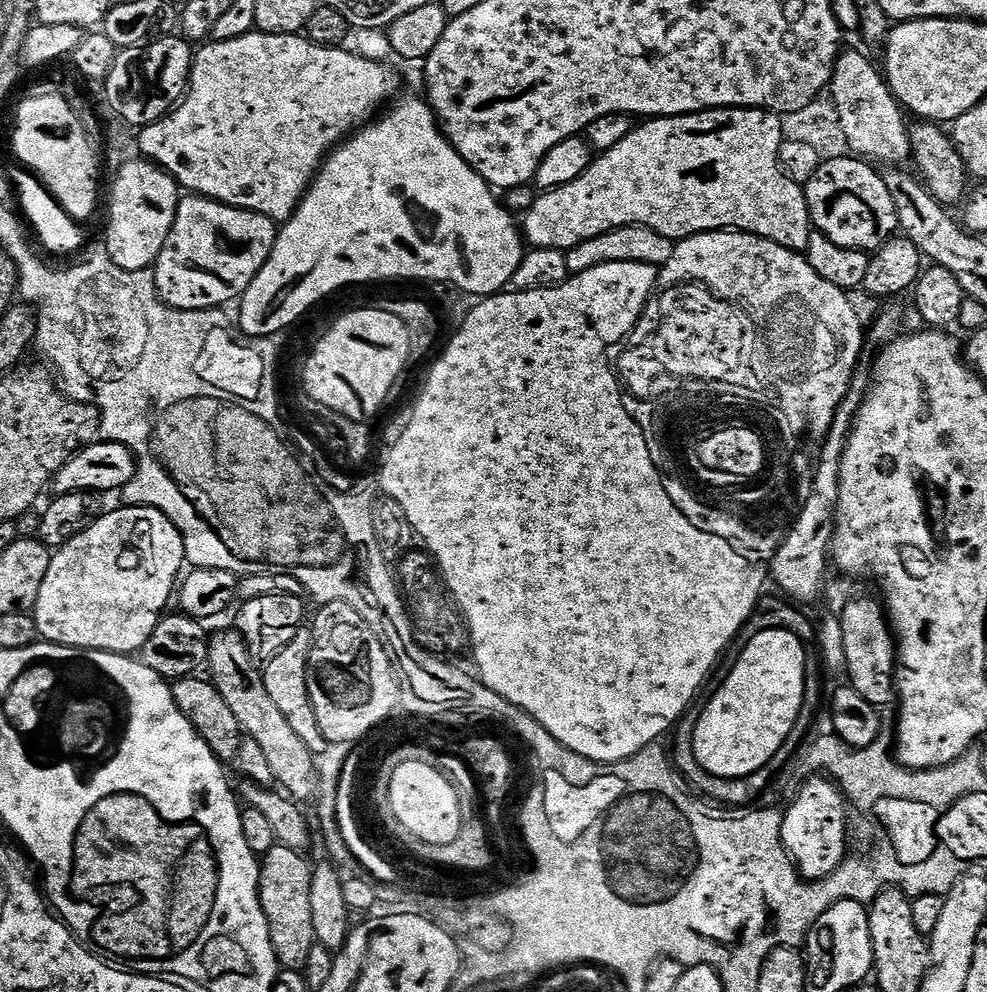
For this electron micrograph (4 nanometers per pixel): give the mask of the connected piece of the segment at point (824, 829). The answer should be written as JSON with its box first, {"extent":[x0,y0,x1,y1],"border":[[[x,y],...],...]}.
{"extent":[779,775,849,882],"border":[[[812,775],[803,781],[792,805],[783,809],[779,847],[792,859],[791,867],[808,882],[825,880],[849,855],[848,808],[839,784],[827,775]]]}

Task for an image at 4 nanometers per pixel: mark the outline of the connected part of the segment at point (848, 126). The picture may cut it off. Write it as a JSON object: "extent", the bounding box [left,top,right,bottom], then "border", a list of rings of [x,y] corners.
{"extent":[828,50,911,166],"border":[[[856,50],[843,51],[828,92],[837,107],[839,126],[851,153],[874,162],[886,162],[888,166],[901,165],[911,157],[911,131],[904,118],[905,111],[890,91],[884,74],[866,55]]]}

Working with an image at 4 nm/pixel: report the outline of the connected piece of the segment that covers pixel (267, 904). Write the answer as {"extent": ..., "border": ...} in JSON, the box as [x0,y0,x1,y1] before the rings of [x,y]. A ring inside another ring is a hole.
{"extent":[259,844,317,973],"border":[[[275,844],[259,861],[260,873],[260,905],[266,914],[266,922],[270,926],[270,942],[274,946],[277,965],[289,972],[303,973],[306,958],[310,958],[310,950],[317,947],[314,934],[314,914],[310,914],[310,882],[313,865],[308,864],[309,857],[302,852],[295,852],[281,844]]]}

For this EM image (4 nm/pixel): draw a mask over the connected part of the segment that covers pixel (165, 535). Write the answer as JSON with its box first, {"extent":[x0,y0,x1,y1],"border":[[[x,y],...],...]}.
{"extent":[34,506,186,654],"border":[[[119,506],[113,512],[97,515],[96,521],[82,534],[78,534],[73,540],[67,540],[60,548],[52,552],[50,570],[46,570],[46,578],[42,582],[42,590],[38,590],[38,602],[34,609],[36,625],[40,636],[47,643],[61,644],[67,648],[87,648],[94,652],[119,652],[121,654],[136,654],[141,651],[144,644],[154,634],[156,625],[162,619],[163,608],[167,606],[168,599],[173,599],[178,588],[178,581],[186,568],[184,558],[184,543],[170,518],[162,514],[156,508],[133,508],[131,506]]]}

